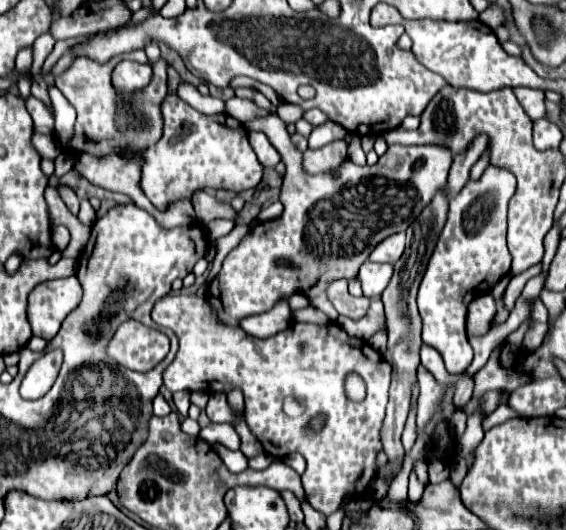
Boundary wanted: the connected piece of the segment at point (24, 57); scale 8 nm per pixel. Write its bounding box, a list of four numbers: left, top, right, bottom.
[16,46,32,74]

